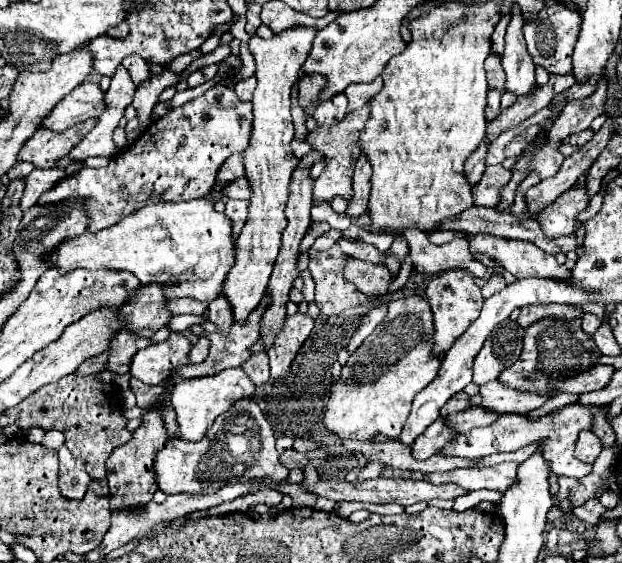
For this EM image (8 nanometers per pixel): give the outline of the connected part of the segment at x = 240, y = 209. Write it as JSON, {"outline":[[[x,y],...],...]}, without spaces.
{"outline":[[[230,199],[228,203],[226,203],[226,215],[232,219],[232,235],[234,237],[238,237],[238,233],[242,231],[242,229],[238,229],[238,227],[242,227],[247,220],[248,214],[248,206],[249,201],[247,200],[236,200]]]}

